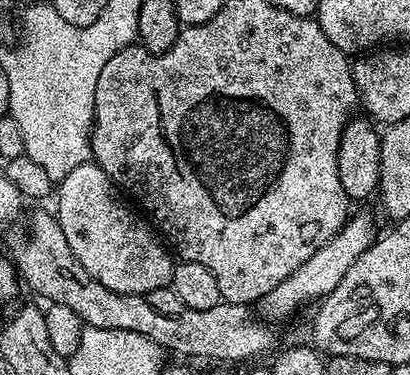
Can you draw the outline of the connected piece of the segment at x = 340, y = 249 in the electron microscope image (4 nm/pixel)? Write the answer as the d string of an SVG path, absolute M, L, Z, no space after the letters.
M354 215L325 246L320 246L317 250L315 247L297 270L286 280L279 282L265 298L260 299L259 313L269 323L276 324L276 321L280 322L283 318L290 317L299 306L304 306L307 302L315 303L317 300L323 300L330 291L338 288L338 284L342 284L342 276L350 272L350 264L354 264L354 260L358 260L358 256L362 256L362 252L366 252L366 248L370 248L377 237L378 229L376 230L370 215Z

